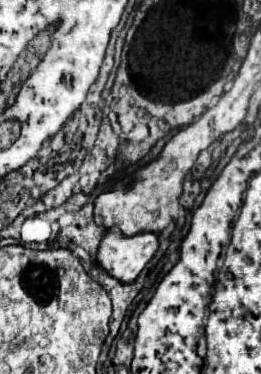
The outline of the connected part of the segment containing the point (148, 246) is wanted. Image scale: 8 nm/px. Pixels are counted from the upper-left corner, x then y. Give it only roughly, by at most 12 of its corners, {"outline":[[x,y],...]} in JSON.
{"outline":[[109,230],[97,262],[133,282],[159,248],[159,234]]}

